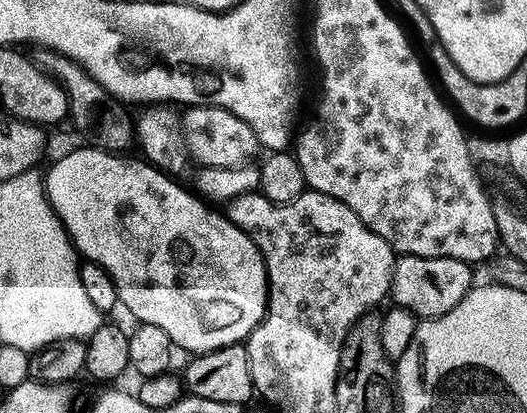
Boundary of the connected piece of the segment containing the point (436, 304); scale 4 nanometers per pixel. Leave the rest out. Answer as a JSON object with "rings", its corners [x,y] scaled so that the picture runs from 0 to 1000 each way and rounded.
{"rings":[[[761,617],[748,637],[748,666],[740,680],[746,738],[780,751],[795,775],[843,765],[858,755],[858,746],[865,746],[901,690],[903,676],[892,654],[898,654],[894,637],[871,627]]]}

